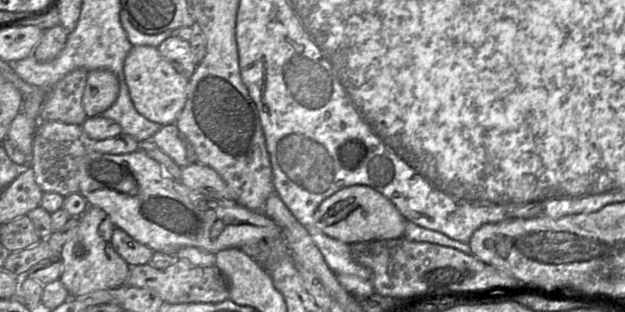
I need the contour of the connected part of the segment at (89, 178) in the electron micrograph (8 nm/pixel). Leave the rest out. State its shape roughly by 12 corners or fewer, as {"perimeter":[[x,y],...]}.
{"perimeter":[[139,151],[93,152],[79,193],[154,252],[282,236]]}

